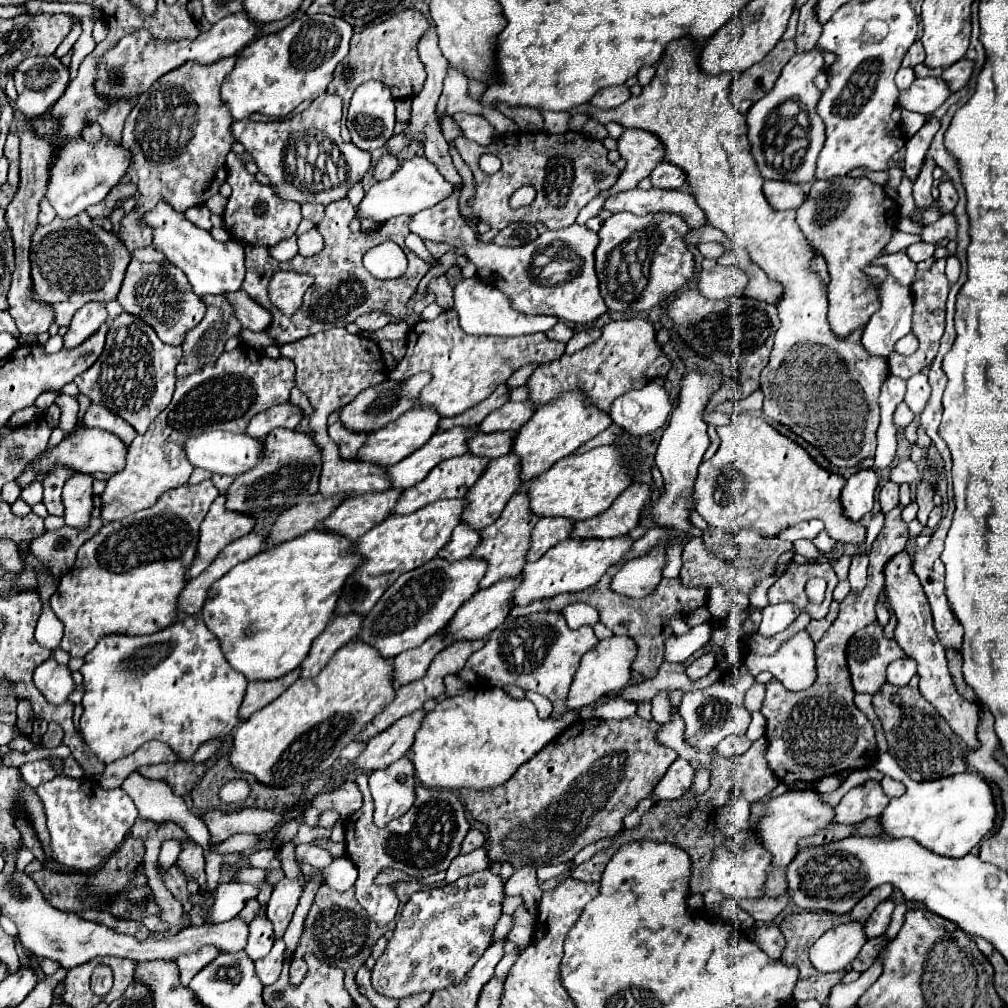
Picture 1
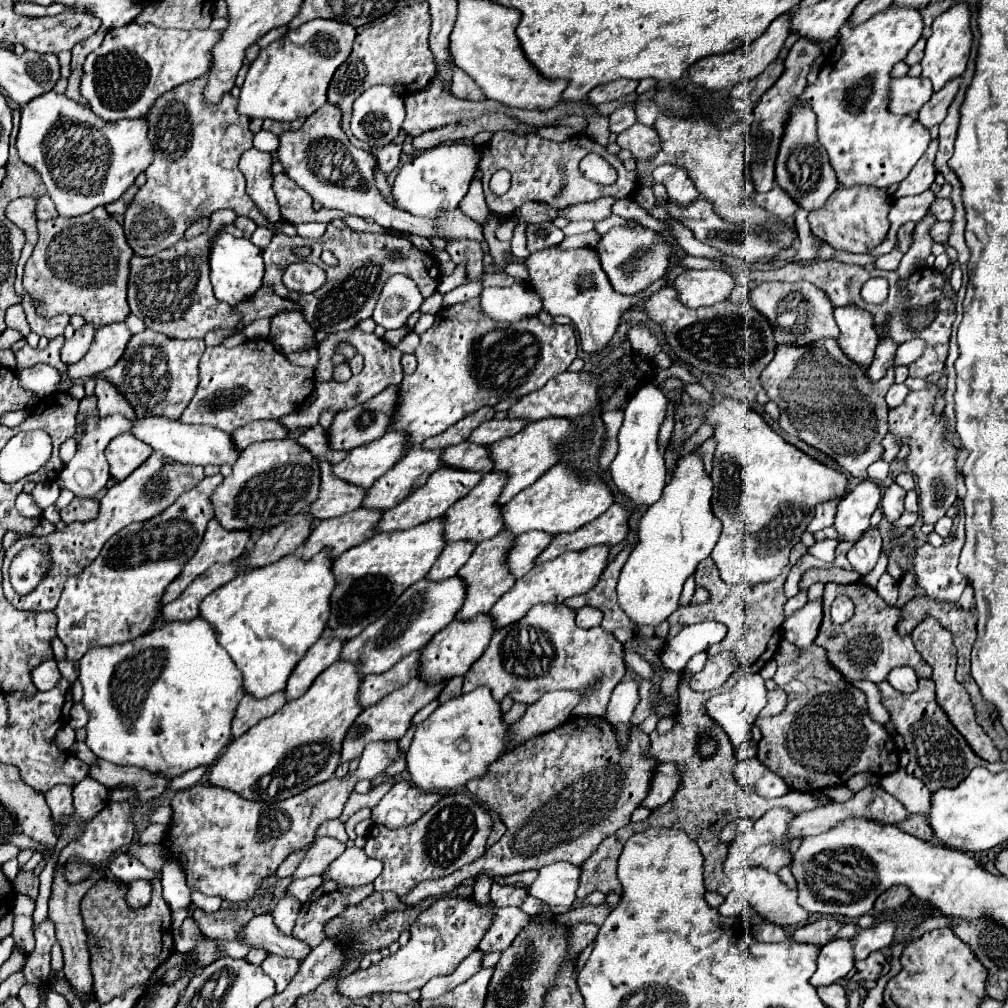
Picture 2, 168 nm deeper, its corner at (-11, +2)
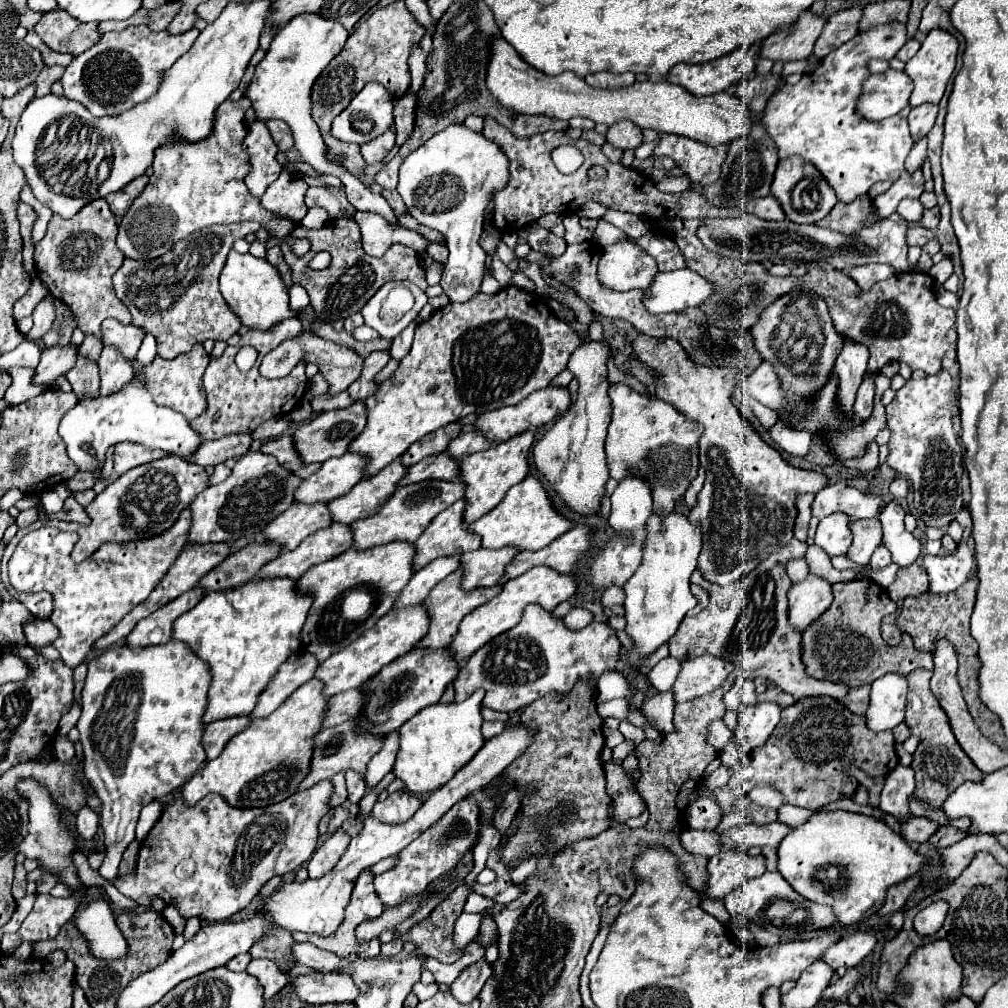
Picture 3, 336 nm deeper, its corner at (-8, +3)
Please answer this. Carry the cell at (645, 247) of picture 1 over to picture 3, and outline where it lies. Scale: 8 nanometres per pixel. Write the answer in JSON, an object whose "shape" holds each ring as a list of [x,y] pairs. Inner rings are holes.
{"shape":[[[633,239],[605,247],[597,277],[603,287],[613,291],[645,289],[653,281],[657,265]]]}

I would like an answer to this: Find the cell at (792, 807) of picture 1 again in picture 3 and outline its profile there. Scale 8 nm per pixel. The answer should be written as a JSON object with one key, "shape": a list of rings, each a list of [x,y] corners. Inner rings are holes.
{"shape":[[[741,849],[717,853],[707,863],[707,881],[701,899],[723,899],[745,881],[765,873],[765,857],[749,857]]]}

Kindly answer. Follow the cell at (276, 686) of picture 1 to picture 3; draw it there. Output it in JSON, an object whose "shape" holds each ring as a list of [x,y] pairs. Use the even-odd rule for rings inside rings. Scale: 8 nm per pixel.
{"shape":[[[233,717],[233,719],[221,719],[221,721],[209,723],[205,727],[205,733],[203,733],[203,739],[201,739],[207,761],[219,757],[223,747],[227,745],[227,741],[231,737],[235,737],[239,731],[243,731],[249,723],[251,723],[249,717]]]}

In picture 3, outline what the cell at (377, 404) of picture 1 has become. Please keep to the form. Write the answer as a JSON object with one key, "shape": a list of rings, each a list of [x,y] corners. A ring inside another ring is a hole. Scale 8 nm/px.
{"shape":[[[355,401],[347,409],[325,411],[325,413],[311,417],[311,421],[307,421],[307,423],[301,423],[297,427],[297,431],[293,433],[293,445],[305,465],[323,463],[331,457],[345,455],[345,447],[349,445],[349,439],[353,439],[353,435],[359,435],[363,431],[363,427],[365,427],[365,407],[361,401]]]}

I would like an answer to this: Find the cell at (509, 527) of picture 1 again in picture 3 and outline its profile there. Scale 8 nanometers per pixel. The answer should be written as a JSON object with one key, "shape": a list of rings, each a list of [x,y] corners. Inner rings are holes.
{"shape":[[[453,571],[447,579],[443,579],[441,583],[437,583],[431,593],[423,599],[423,607],[427,609],[427,615],[429,615],[429,631],[427,635],[415,645],[415,649],[425,649],[425,647],[431,647],[431,649],[441,649],[441,647],[447,647],[455,633],[457,633],[457,627],[461,623],[461,619],[471,613],[475,607],[487,603],[489,599],[493,599],[501,587],[487,587],[487,589],[477,589],[477,591],[469,591],[469,593],[463,593],[457,579],[461,579],[461,575],[457,575],[457,571]]]}

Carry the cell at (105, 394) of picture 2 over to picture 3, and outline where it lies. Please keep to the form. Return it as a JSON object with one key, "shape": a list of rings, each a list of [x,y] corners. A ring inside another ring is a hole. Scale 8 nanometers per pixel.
{"shape":[[[103,347],[99,357],[99,371],[101,371],[101,393],[111,395],[113,391],[121,391],[125,383],[133,379],[133,365],[125,359],[117,347]]]}

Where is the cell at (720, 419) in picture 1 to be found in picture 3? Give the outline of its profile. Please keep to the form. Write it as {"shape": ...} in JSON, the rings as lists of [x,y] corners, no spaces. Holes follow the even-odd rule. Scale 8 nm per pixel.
{"shape":[[[611,383],[609,397],[613,401],[613,421],[609,425],[605,451],[611,477],[617,481],[625,479],[625,475],[641,477],[651,487],[653,513],[661,517],[673,513],[697,477],[697,441],[703,427],[673,405],[651,395],[641,395],[623,383]]]}

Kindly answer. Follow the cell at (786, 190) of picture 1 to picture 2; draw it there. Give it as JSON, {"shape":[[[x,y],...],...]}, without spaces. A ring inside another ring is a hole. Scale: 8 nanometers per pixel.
{"shape":[[[774,186],[770,192],[764,192],[764,194],[758,194],[756,196],[756,202],[766,208],[768,212],[776,214],[778,218],[786,220],[786,218],[792,218],[794,212],[798,210],[798,204],[796,200],[792,200],[788,196],[788,192],[784,192],[780,186]]]}

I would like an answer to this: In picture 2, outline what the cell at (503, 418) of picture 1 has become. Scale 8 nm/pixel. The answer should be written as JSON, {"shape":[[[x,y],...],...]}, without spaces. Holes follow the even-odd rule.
{"shape":[[[492,418],[492,420],[486,420],[484,424],[480,424],[476,428],[476,432],[472,432],[470,442],[494,444],[506,436],[520,432],[524,426],[526,426],[524,418]]]}

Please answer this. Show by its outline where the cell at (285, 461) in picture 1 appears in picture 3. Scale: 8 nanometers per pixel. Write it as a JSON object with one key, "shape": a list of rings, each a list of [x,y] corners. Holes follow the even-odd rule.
{"shape":[[[259,451],[245,453],[235,463],[231,475],[223,483],[207,487],[189,505],[191,527],[185,547],[207,543],[233,543],[241,537],[255,537],[255,541],[259,541],[265,525],[287,511],[289,505],[293,505],[293,491],[299,483],[299,477],[289,475],[289,471],[281,471],[281,467],[277,467],[277,459],[261,455]]]}

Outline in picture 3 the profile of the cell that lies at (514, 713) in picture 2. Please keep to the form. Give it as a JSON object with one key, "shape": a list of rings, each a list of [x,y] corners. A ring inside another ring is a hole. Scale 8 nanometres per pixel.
{"shape":[[[489,721],[489,723],[483,723],[481,733],[483,733],[483,739],[489,741],[493,735],[499,735],[503,729],[505,729],[505,723],[501,723],[501,721]]]}

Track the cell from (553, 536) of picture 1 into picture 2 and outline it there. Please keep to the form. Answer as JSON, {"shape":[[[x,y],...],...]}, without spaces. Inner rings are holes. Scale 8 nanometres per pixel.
{"shape":[[[540,530],[520,534],[512,552],[508,554],[510,572],[516,578],[522,578],[526,572],[530,572],[536,566],[536,556],[540,556],[540,552],[544,552],[544,548],[548,548],[552,538],[554,538],[552,534],[540,532]]]}

